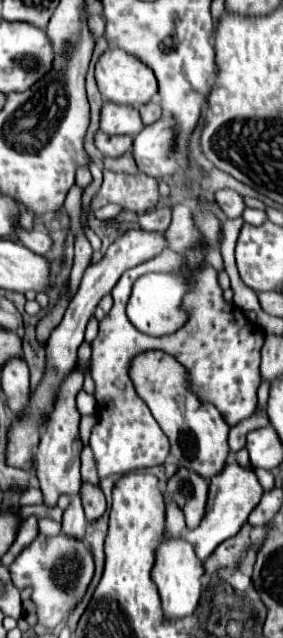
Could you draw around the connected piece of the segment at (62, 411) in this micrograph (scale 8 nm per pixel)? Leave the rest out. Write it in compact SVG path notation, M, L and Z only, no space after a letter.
M77 362L75 368L61 380L61 386L57 388L57 402L53 404L53 408L49 412L49 420L47 420L45 430L41 434L39 450L35 454L37 478L39 478L39 484L41 484L41 492L43 492L43 502L49 508L57 506L59 496L63 496L63 494L75 496L79 492L79 488L81 488L79 454L81 454L83 442L79 440L81 414L79 414L77 404L75 404L75 396L79 394L81 388L83 388L83 370L81 370L81 366Z

